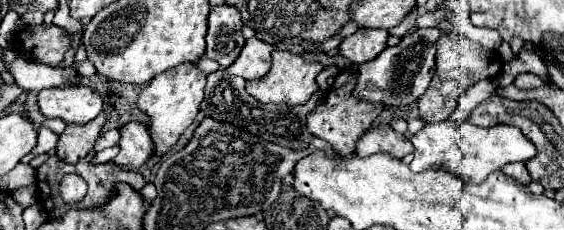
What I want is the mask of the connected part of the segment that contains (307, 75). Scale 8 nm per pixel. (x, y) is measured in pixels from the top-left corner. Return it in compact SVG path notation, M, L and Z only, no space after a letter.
M275 49L272 52L271 69L267 75L263 75L259 81L247 81L245 89L249 95L253 95L261 103L287 103L287 105L303 105L309 101L313 93L319 91L319 85L315 77L323 69L321 63L305 63L299 55L293 55L289 51Z

